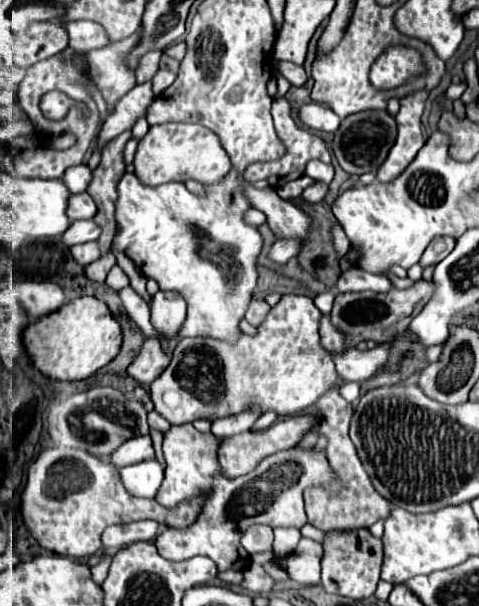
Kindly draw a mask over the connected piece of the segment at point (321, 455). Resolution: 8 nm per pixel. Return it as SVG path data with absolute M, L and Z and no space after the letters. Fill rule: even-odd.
M192 423L171 425L171 429L163 437L163 455L167 459L167 469L163 485L159 487L155 499L163 507L177 507L181 501L203 497L203 509L189 527L167 527L155 539L155 545L165 559L183 561L195 555L205 555L215 561L219 571L243 569L247 563L247 555L239 539L245 529L255 523L301 529L307 523L307 515L303 509L303 491L307 487L323 487L333 495L341 491L341 481L335 477L325 451L301 447L291 447L267 455L249 475L227 479L223 477L217 459L221 441L223 439L215 437L213 433L197 431Z

